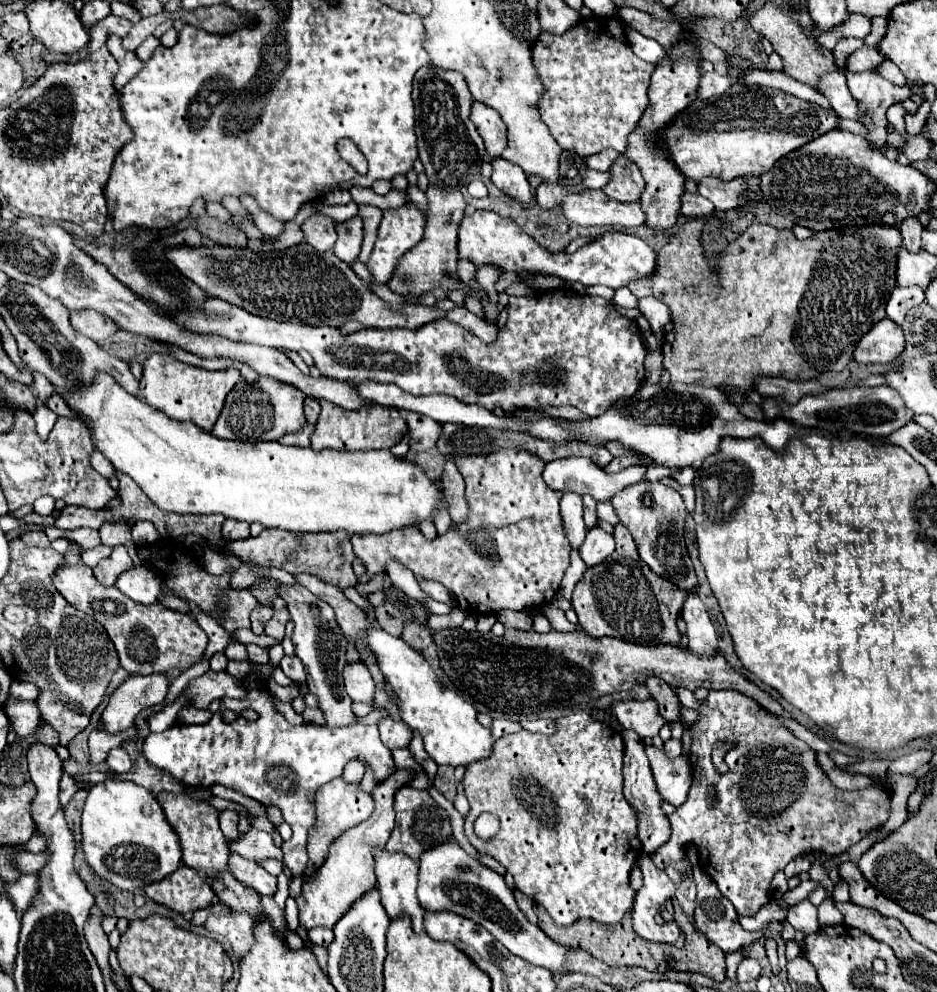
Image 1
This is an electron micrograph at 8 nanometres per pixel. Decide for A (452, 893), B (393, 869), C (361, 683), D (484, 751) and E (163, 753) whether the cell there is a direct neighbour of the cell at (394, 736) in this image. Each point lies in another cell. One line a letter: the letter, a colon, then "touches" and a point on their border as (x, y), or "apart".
A: apart
B: apart
C: apart
D: touches (406, 723)
E: touches (381, 740)

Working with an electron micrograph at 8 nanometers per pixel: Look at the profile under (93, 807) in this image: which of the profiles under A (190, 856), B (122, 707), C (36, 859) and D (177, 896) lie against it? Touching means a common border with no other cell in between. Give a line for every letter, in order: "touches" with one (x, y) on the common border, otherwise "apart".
A: touches (170, 826)
B: apart
C: apart
D: touches (162, 879)

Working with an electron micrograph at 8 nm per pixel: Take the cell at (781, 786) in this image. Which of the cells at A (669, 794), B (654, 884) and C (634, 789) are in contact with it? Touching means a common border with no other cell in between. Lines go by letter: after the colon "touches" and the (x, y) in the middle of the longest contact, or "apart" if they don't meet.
A: touches (691, 782)
B: touches (655, 863)
C: touches (668, 837)

